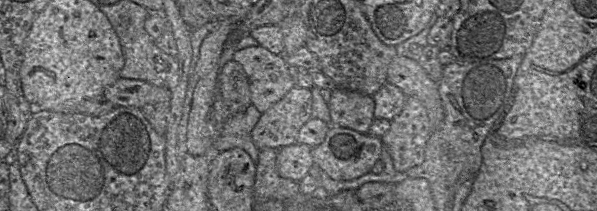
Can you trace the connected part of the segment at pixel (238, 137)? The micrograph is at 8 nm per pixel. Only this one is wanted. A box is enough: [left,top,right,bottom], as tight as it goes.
[213,104,262,164]

